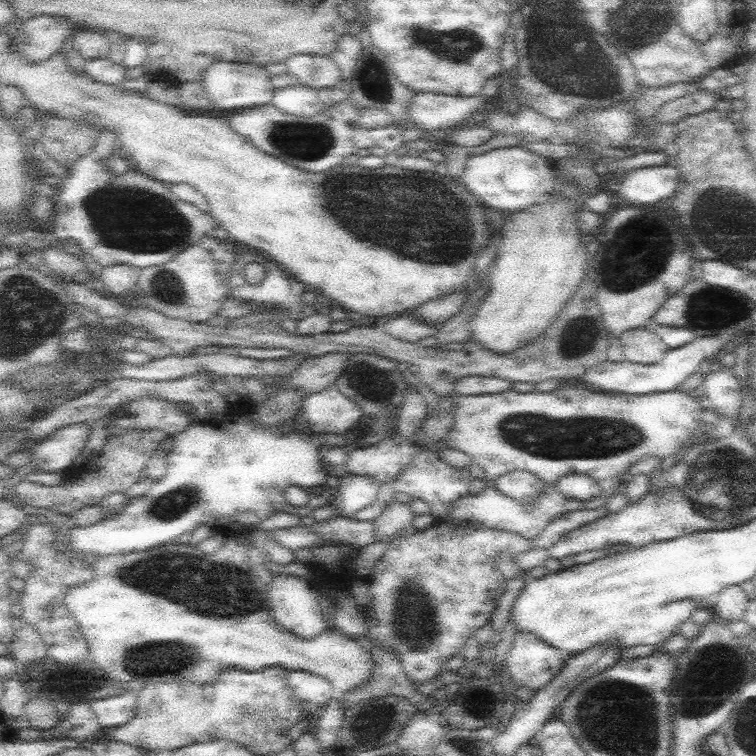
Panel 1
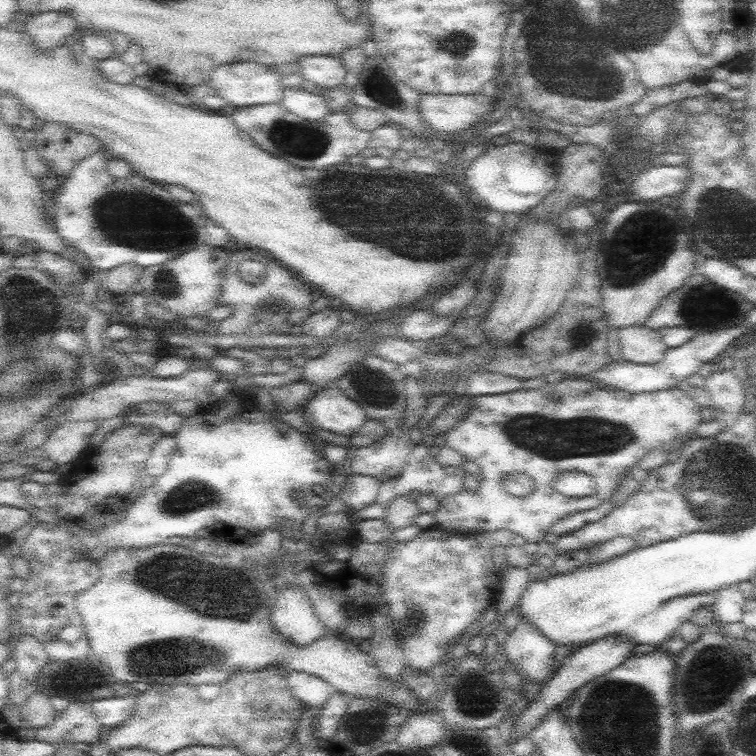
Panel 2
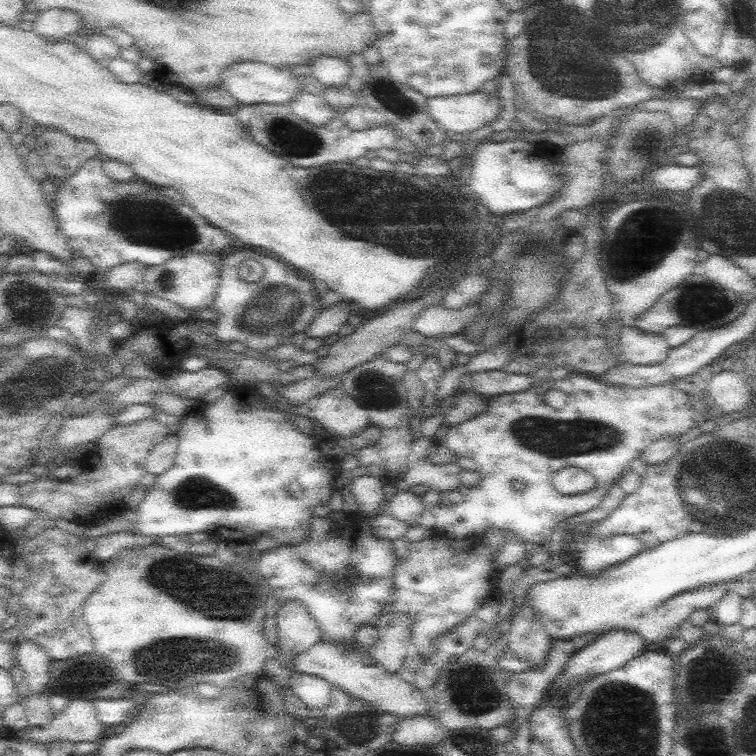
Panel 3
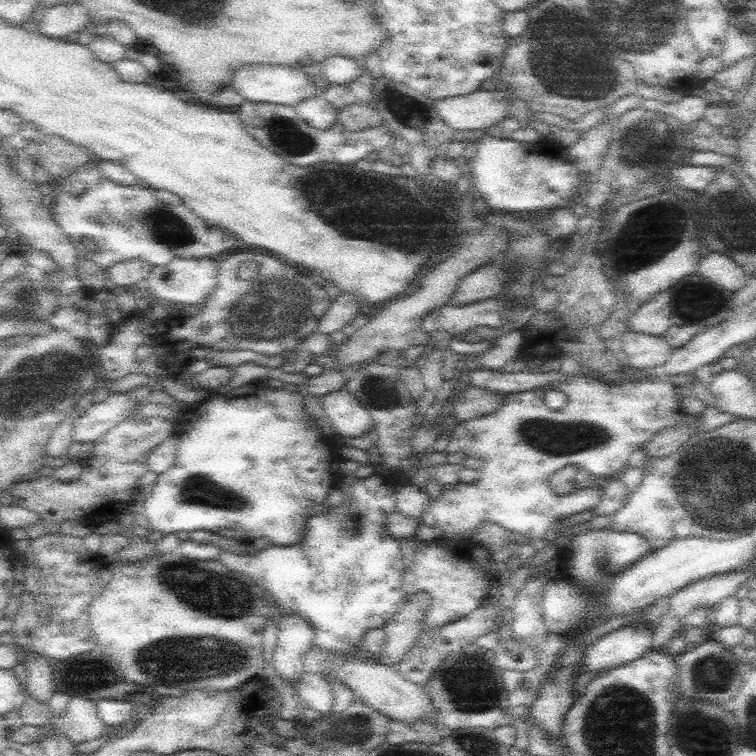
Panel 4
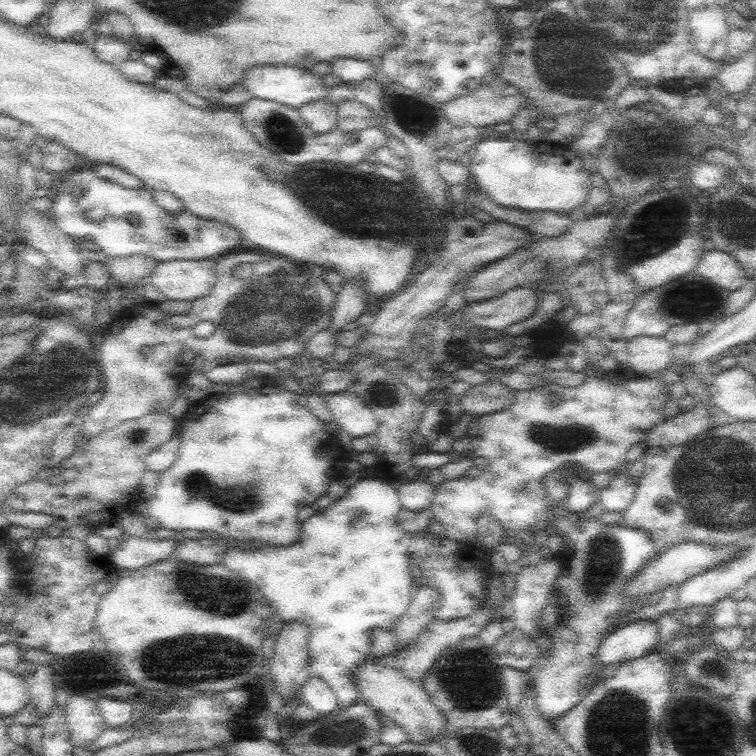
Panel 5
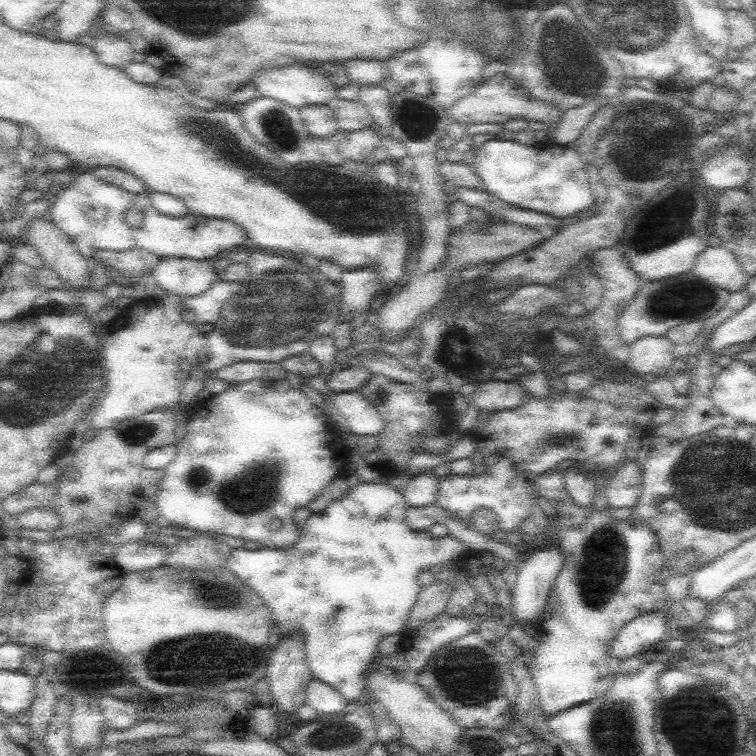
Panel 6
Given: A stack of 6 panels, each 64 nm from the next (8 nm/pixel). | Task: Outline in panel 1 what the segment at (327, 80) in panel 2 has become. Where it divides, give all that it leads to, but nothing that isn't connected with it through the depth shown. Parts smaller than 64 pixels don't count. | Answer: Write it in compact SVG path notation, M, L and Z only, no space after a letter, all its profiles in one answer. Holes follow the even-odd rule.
M303 54L303 56L291 56L285 62L287 74L293 74L301 86L311 86L317 92L325 88L333 88L341 80L339 66L331 60L331 56L315 56L315 54Z

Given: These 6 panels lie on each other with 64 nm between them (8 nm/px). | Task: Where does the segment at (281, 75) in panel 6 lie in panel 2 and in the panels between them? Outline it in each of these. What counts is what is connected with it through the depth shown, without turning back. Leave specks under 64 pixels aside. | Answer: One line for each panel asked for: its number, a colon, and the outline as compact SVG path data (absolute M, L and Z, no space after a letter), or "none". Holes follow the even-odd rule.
2: M237 62L237 64L219 64L213 74L209 86L225 100L229 106L237 108L257 108L263 104L277 104L281 102L281 96L285 88L281 86L281 74L275 72L275 68L257 64L257 62Z
3: M241 62L233 64L219 74L219 88L229 92L237 100L239 106L251 106L251 104L287 104L301 92L301 84L297 82L297 74L301 70L291 68L275 68L271 64L261 62Z
4: M245 64L241 68L235 68L235 74L231 78L231 88L243 96L245 102L255 104L285 104L285 106L297 106L307 96L315 96L315 84L309 76L305 76L303 68L285 68L285 66L271 66L271 64Z
5: M253 66L247 70L241 80L243 88L251 92L251 98L255 100L271 100L275 104L285 104L291 108L301 108L303 104L309 104L313 100L323 100L329 96L329 88L321 84L321 76L315 76L303 68L289 68L289 66Z

